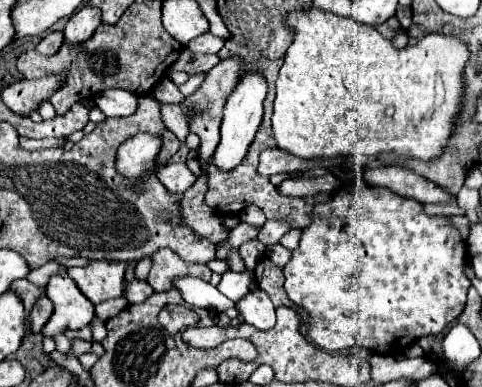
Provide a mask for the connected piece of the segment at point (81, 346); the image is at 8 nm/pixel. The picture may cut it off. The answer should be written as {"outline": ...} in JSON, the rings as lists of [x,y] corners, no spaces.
{"outline":[[[75,341],[71,351],[73,351],[75,357],[81,357],[85,353],[95,353],[97,357],[101,357],[105,353],[105,349],[99,343],[95,343],[95,341]]]}

